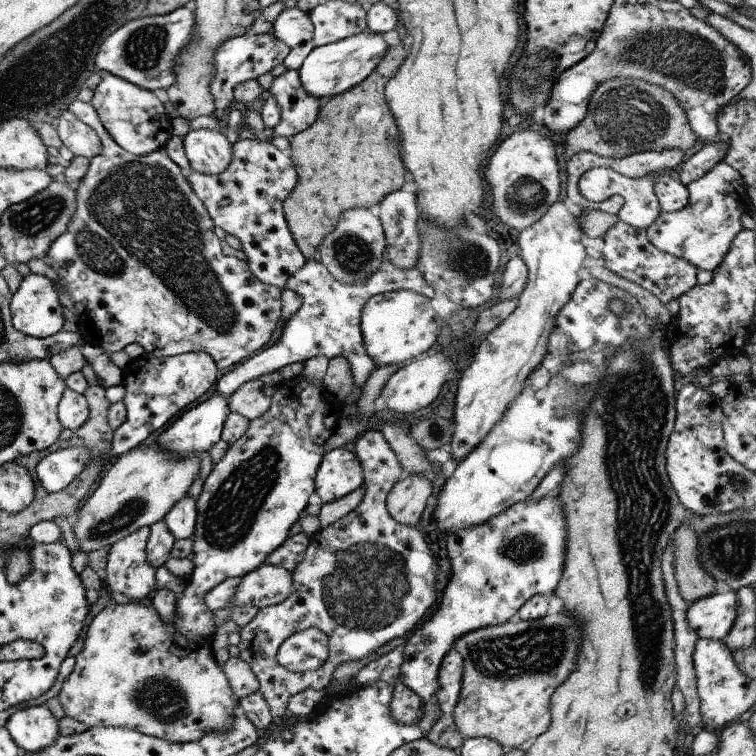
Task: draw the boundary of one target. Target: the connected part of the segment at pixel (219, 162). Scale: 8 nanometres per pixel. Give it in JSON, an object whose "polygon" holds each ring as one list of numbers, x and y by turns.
{"polygon":[[208,128,191,130,183,137,190,167,200,174,220,174,232,160,232,144,225,133]]}

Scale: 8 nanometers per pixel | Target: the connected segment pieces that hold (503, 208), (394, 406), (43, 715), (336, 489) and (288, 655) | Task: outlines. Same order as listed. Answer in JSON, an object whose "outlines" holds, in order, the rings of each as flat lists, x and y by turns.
{"outlines":[[[522,130,508,136,490,158,486,180,492,184,492,204,498,218,516,232,526,230,558,202,561,190,556,144,548,134,538,130]],[[431,352,423,356,422,360,416,359,411,364,401,366,400,370,394,372,379,394,379,397,386,404,386,410,392,410,396,414,412,414,420,408,430,406,440,394,448,372,454,370,454,364,450,360,446,360,446,356,440,352]],[[45,704,17,710,8,718,5,727,22,752,28,754,54,744,60,734,58,719]],[[340,447,323,455,316,473,315,492,326,504,348,496,363,482,364,473,356,453]],[[308,628,287,638,276,652,280,666,292,672,316,670,329,658,329,640,323,630]]]}

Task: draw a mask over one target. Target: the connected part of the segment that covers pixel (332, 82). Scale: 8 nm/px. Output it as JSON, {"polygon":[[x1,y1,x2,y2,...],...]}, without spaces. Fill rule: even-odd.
{"polygon":[[365,31,338,42,314,47,298,69,302,88,310,96,314,98,320,96,320,101,326,101,328,98,358,86,374,72,374,68,382,62,382,58,386,56,386,50,390,48,386,46,383,35,378,32]]}

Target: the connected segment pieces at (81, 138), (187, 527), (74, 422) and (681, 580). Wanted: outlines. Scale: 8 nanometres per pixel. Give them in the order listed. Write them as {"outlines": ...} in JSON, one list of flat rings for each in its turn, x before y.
{"outlines":[[[70,110,61,114,56,130,63,145,71,150,75,156,84,156,90,160,102,150,98,134,85,122,76,118]],[[186,494,170,508,164,517,164,524,175,539,191,538,197,524,197,514,197,500]],[[66,387,58,403,57,414,64,429,78,430,90,418,86,397]],[[682,524,671,539,674,544,674,578,680,596,690,604,716,593,715,578,700,566,698,560,697,532]]]}

